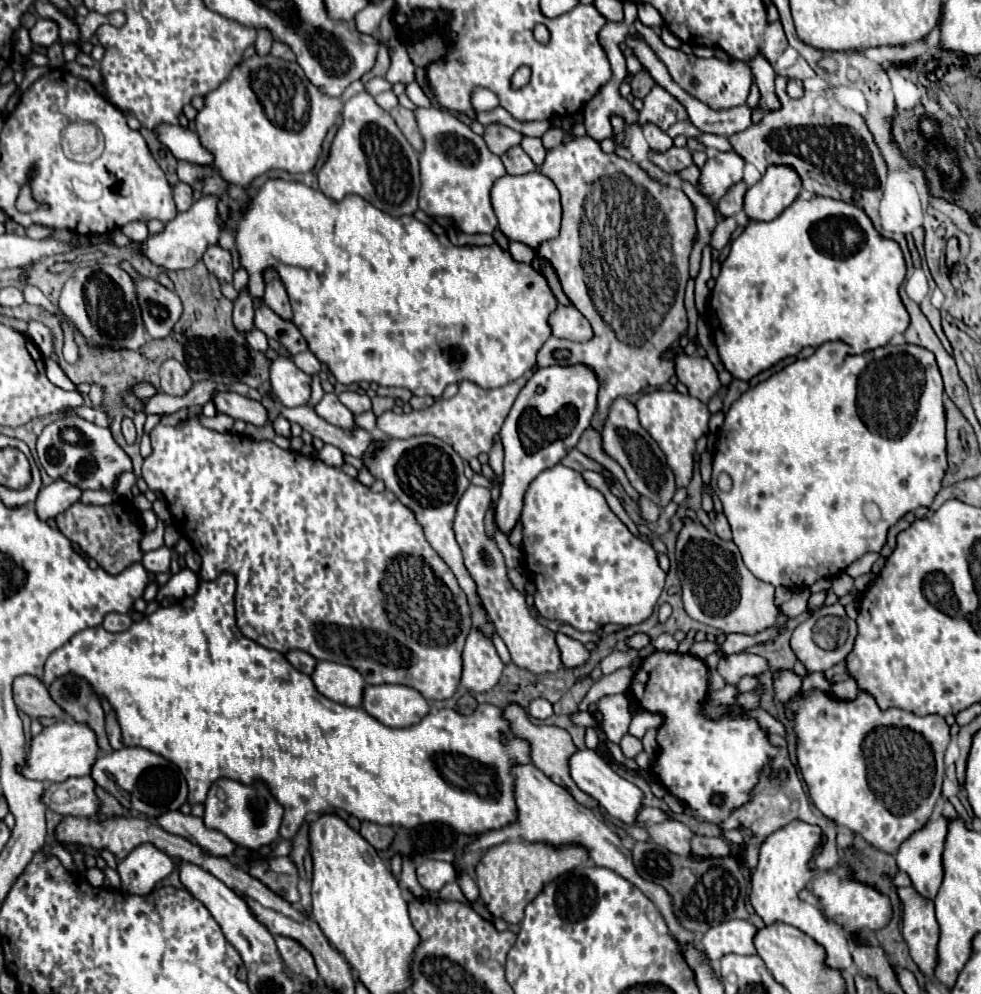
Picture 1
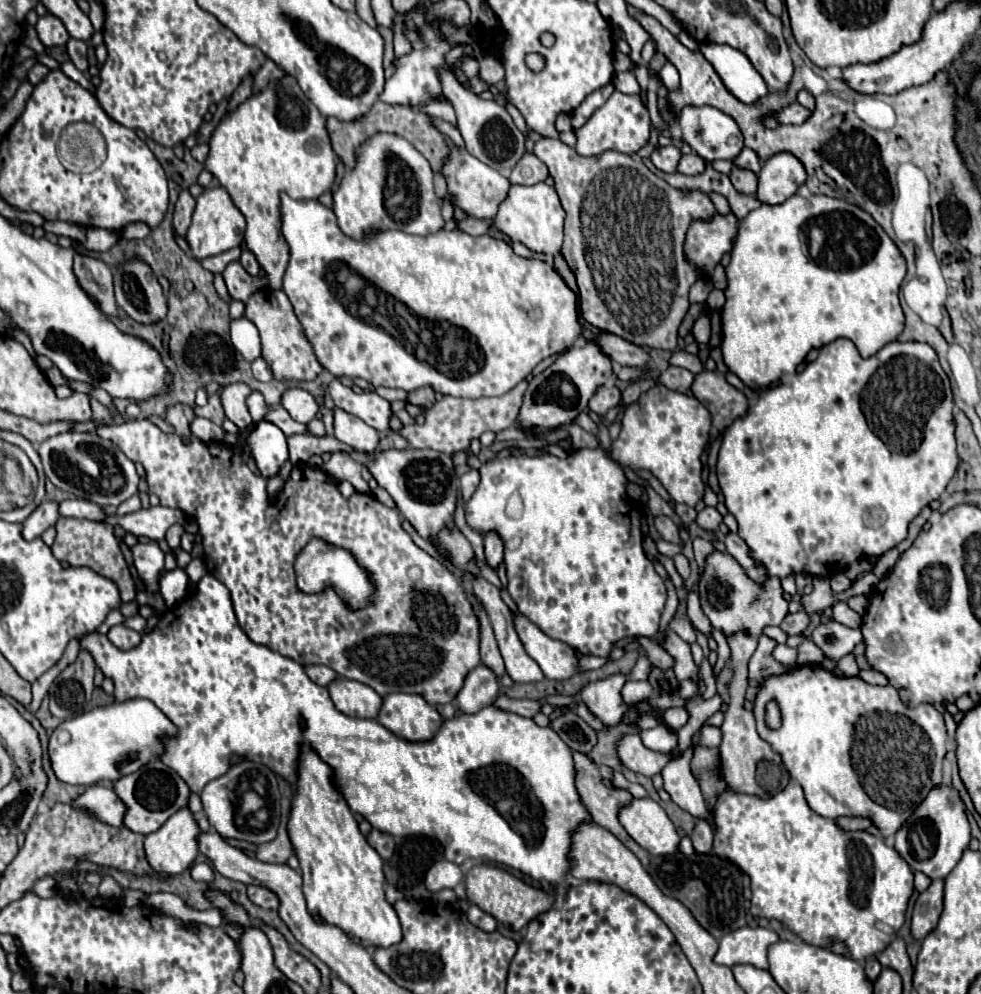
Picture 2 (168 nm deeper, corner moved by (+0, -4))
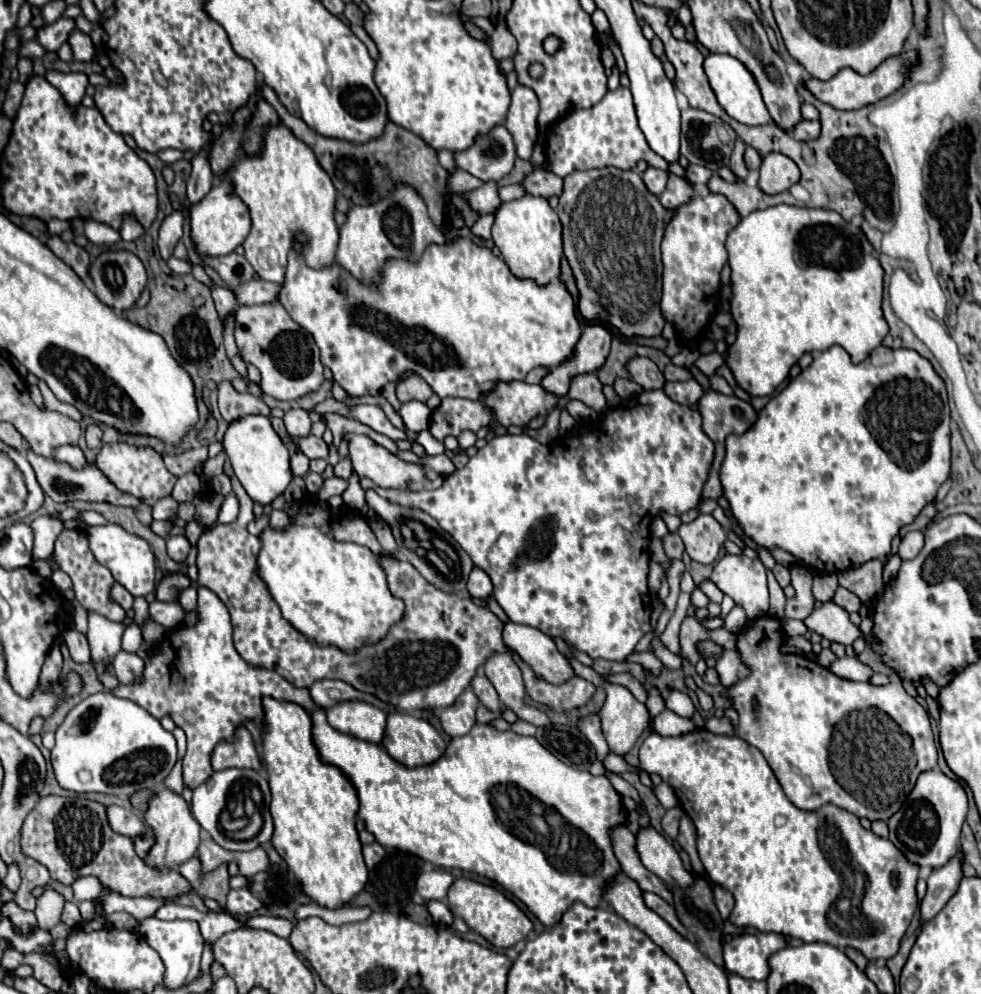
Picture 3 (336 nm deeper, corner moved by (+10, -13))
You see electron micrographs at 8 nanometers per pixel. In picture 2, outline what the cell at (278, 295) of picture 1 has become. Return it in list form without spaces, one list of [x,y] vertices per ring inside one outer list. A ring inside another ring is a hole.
[[[284,75],[278,83],[270,81],[264,91],[238,105],[236,111],[226,113],[208,145],[210,155],[206,159],[206,169],[220,181],[246,217],[246,247],[256,255],[260,267],[268,275],[270,289],[282,289],[282,275],[286,271],[290,251],[288,243],[284,243],[284,237],[280,235],[280,193],[288,193],[292,199],[318,199],[322,193],[332,189],[336,179],[336,155],[326,131],[326,119],[302,93],[296,79]]]

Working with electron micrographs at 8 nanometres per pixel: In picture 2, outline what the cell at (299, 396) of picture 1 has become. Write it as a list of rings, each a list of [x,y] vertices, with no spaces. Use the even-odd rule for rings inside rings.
[[[288,389],[282,397],[282,407],[298,423],[310,423],[318,413],[316,399],[304,389]]]

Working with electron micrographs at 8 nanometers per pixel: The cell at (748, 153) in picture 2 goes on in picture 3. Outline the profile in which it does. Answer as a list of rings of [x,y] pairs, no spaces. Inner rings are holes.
[[[746,148],[746,152],[744,152],[744,162],[746,162],[746,168],[750,170],[750,172],[754,172],[754,170],[758,170],[760,168],[760,162],[762,162],[762,156],[754,150],[754,148]]]

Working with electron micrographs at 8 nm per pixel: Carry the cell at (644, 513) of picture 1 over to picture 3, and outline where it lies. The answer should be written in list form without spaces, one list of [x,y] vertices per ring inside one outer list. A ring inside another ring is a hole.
[[[668,532],[664,538],[662,538],[662,544],[664,544],[664,550],[666,550],[666,556],[668,558],[682,558],[682,552],[684,552],[684,544],[680,540],[678,534],[674,532]]]

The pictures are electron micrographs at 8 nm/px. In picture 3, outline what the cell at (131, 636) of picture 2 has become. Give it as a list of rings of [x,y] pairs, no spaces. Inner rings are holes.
[[[120,650],[120,652],[112,658],[114,674],[116,674],[116,678],[118,678],[120,682],[124,682],[124,684],[142,678],[142,664],[144,664],[144,660],[142,660],[138,654],[124,652],[124,650]]]

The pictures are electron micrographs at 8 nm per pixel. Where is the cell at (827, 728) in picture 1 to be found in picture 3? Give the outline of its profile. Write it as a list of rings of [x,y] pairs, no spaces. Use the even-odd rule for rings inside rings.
[[[764,616],[756,618],[736,636],[742,660],[752,670],[746,680],[728,690],[728,696],[734,700],[734,708],[740,716],[738,736],[762,752],[784,794],[796,808],[816,812],[824,804],[834,804],[858,818],[868,818],[870,822],[890,820],[904,804],[918,776],[936,766],[938,754],[926,710],[904,690],[900,680],[892,680],[886,686],[852,682],[838,678],[814,660],[798,654],[784,654],[780,650],[784,640],[784,632],[780,628],[778,618]],[[754,698],[758,698],[758,712],[752,710]]]

